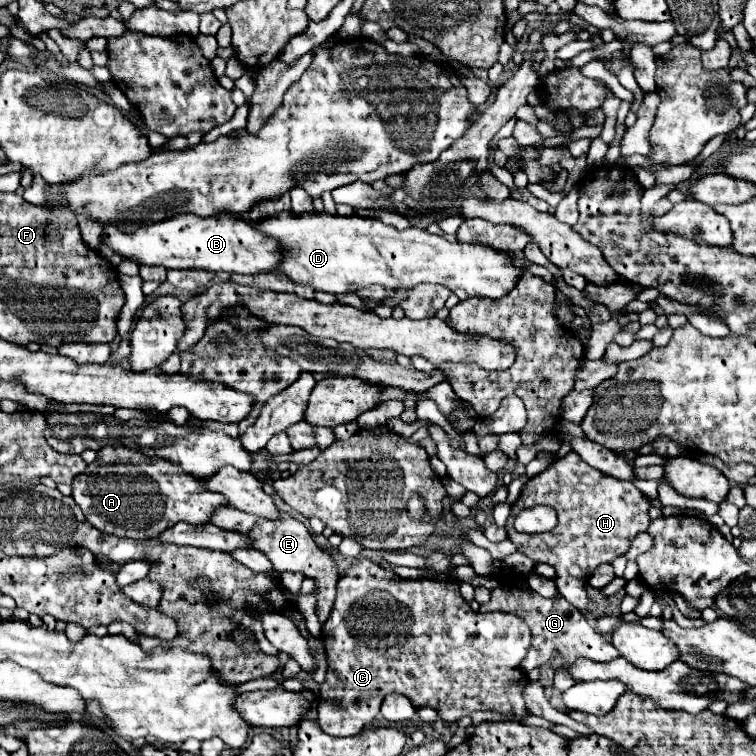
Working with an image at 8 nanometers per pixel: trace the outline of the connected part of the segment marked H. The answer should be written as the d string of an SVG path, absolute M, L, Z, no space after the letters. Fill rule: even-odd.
M569 452L567 456L555 460L545 472L533 476L523 488L521 488L521 496L519 500L511 506L511 516L507 520L507 534L509 540L517 546L517 550L521 550L521 554L525 554L527 558L531 558L533 562L547 562L549 566L553 566L557 570L557 588L561 592L561 596L565 600L569 600L575 608L583 610L587 606L587 590L585 590L585 570L589 568L597 568L601 562L611 562L617 556L623 556L629 546L631 540L639 534L645 532L649 526L649 508L651 502L649 498L635 488L633 482L627 480L615 480L611 476L603 476L603 472L595 472L595 468L591 468L589 464L583 464L583 460L579 456L575 456L575 452ZM547 504L551 508L557 510L559 514L559 524L555 530L551 532L543 532L543 534L521 534L513 528L513 520L515 516L531 506L541 506Z

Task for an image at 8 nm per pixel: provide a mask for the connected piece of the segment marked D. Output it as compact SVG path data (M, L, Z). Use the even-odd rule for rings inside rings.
M279 214L253 226L263 234L281 240L287 250L275 272L287 274L295 284L313 286L315 290L333 294L357 292L371 284L395 290L431 282L447 286L459 300L473 296L497 300L511 292L525 272L523 266L513 264L513 254L503 254L483 244L465 244L459 240L449 242L447 238L433 236L421 228L397 230L377 218L363 218L359 214Z

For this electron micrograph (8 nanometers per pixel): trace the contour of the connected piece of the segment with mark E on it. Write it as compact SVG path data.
M231 506L217 510L213 514L211 522L217 524L219 528L247 534L253 540L253 548L261 550L273 562L277 572L293 570L293 572L301 572L307 578L313 578L315 586L317 586L317 618L319 618L321 624L327 620L331 606L333 606L333 600L335 600L335 584L339 580L339 566L329 552L325 552L323 548L319 548L313 542L311 534L307 532L307 526L303 522L299 522L297 518L293 518L287 512L281 512L279 520L267 520L267 518L259 518L259 516L253 516L253 514L239 512Z

